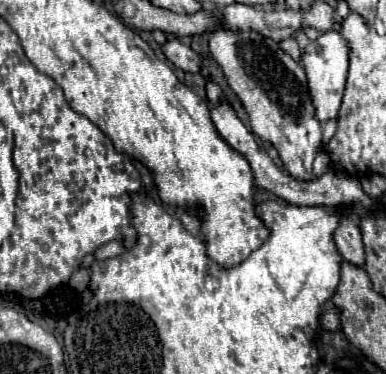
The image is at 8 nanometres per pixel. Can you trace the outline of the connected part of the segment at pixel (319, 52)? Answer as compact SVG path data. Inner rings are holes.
M329 30L305 46L301 60L305 66L305 74L307 74L309 96L311 96L313 106L315 106L315 118L319 122L337 120L343 90L345 90L345 80L347 80L347 68L349 68L347 42L341 38L341 34L337 30Z

